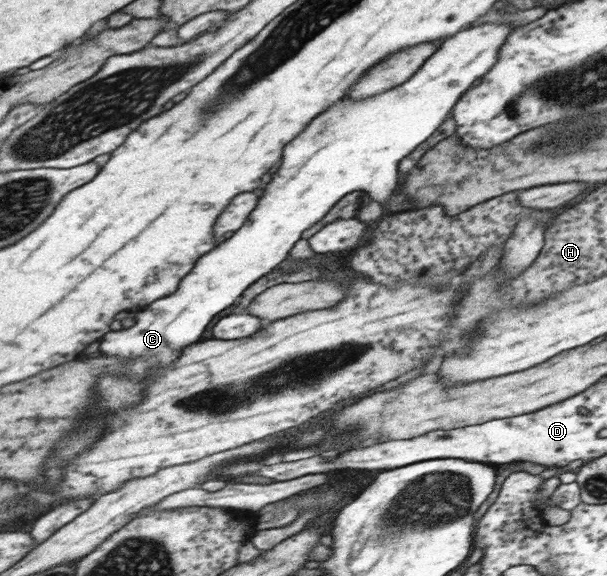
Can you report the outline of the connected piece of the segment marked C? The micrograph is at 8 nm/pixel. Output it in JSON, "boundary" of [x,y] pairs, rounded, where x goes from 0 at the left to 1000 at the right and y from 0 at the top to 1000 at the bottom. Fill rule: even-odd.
{"boundary":[[[797,40],[784,49],[771,49],[768,56],[755,56],[751,63],[741,63],[741,69],[731,69],[728,80],[699,108],[699,115],[694,115],[692,122],[687,122],[685,128],[666,146],[600,174],[580,174],[573,167],[573,174],[560,174],[557,181],[550,181],[550,188],[544,188],[534,201],[527,201],[517,215],[511,215],[511,226],[504,226],[491,243],[484,243],[474,253],[471,274],[466,274],[468,285],[450,302],[448,314],[437,323],[430,351],[417,368],[410,387],[395,401],[369,415],[353,436],[334,444],[318,472],[300,488],[293,507],[254,524],[244,538],[231,542],[227,563],[221,569],[201,573],[201,576],[181,576],[175,583],[175,590],[168,594],[171,615],[217,622],[217,632],[214,632],[214,649],[204,656],[185,653],[185,649],[168,653],[161,677],[165,677],[171,715],[158,715],[155,722],[161,726],[165,719],[171,722],[175,715],[201,712],[234,698],[237,691],[234,663],[241,656],[241,642],[247,646],[247,639],[277,635],[290,628],[300,618],[300,604],[329,594],[333,580],[339,580],[349,556],[369,538],[392,528],[392,521],[400,517],[417,493],[435,484],[438,477],[453,474],[461,465],[461,458],[474,451],[488,420],[501,413],[501,403],[511,399],[517,389],[524,389],[567,339],[596,332],[610,344],[616,344],[619,351],[629,351],[629,358],[639,365],[672,361],[669,340],[652,337],[656,281],[715,233],[741,198],[755,170],[768,156],[773,158],[784,139],[797,135],[797,128],[819,109],[825,83],[847,50],[847,43]]]}

